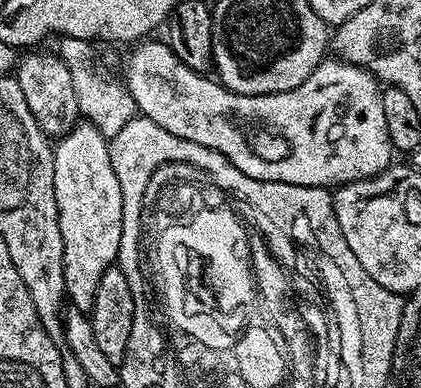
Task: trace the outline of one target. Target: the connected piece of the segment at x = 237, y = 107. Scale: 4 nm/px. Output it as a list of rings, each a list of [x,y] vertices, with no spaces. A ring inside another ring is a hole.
[[[327,58],[308,74],[308,78],[300,85],[287,92],[277,92],[276,94],[264,94],[263,96],[249,96],[248,94],[236,94],[229,92],[225,86],[217,82],[210,84],[211,77],[203,74],[198,80],[150,80],[150,112],[147,117],[152,122],[166,120],[164,130],[168,134],[176,134],[176,138],[188,138],[188,142],[200,142],[202,146],[208,146],[208,150],[216,150],[236,166],[248,178],[257,180],[267,180],[268,182],[284,182],[292,186],[308,186],[309,188],[329,189],[331,186],[339,184],[355,184],[358,180],[373,180],[375,176],[385,173],[391,167],[392,149],[388,138],[388,126],[384,126],[384,102],[382,101],[382,88],[380,81],[368,71],[355,64],[350,64],[341,58]]]

